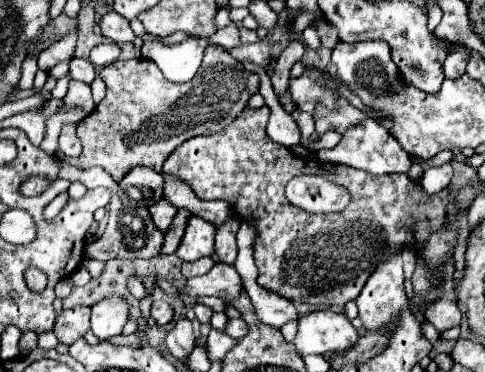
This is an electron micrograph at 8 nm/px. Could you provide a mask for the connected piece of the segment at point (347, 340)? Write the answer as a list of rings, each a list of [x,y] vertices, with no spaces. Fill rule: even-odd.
[[[324,309],[312,311],[298,319],[298,333],[294,339],[296,351],[304,355],[322,355],[326,351],[344,351],[358,341],[358,331],[346,315]]]

